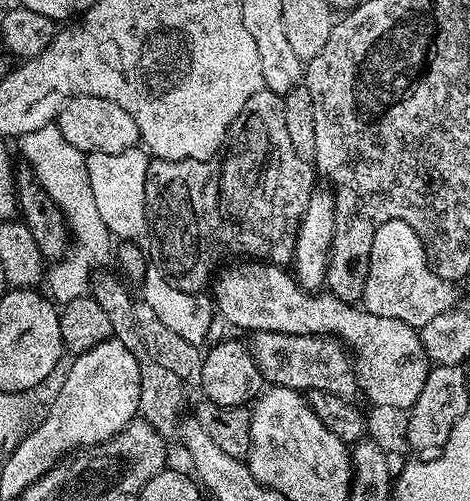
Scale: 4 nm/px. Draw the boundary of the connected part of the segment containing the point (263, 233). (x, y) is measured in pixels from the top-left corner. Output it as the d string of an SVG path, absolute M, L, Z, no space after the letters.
M267 88L259 90L258 92L254 92L250 96L250 100L246 100L246 104L242 104L242 112L238 112L238 116L235 120L230 124L230 128L228 129L228 137L218 155L218 160L209 160L207 162L199 162L198 160L166 160L165 158L152 158L149 161L148 167L146 168L146 204L144 205L144 217L146 219L146 230L150 235L152 233L152 250L156 253L156 260L154 260L154 266L161 271L169 279L169 281L173 282L175 286L178 287L182 292L190 292L191 294L199 294L201 291L205 289L204 285L209 285L210 279L217 273L220 261L223 260L227 254L244 254L245 259L248 260L259 260L262 262L267 262L274 266L283 266L287 267L289 263L293 261L296 257L296 233L298 232L298 228L300 227L300 221L302 220L302 216L306 212L306 204L310 196L312 195L314 189L314 183L312 183L312 178L314 179L314 166L312 162L307 162L306 160L302 160L302 156L298 156L298 152L294 152L294 147L290 144L290 135L286 132L286 108L284 107L284 99L281 95L276 94L273 90L269 90Z

